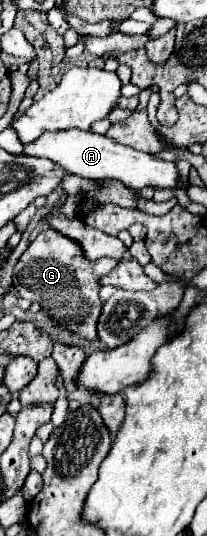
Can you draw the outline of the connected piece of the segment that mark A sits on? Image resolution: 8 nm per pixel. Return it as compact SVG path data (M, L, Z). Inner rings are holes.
M76 129L44 131L44 135L40 135L40 139L36 139L36 143L24 145L24 155L46 157L46 159L58 163L60 167L64 167L66 171L80 175L80 177L118 179L126 187L134 187L138 191L146 185L160 187L160 189L164 189L164 187L176 189L176 181L178 181L178 171L176 171L174 163L154 159L152 155L140 153L132 147L118 145L116 141L108 139L106 135L98 135L92 131L76 131Z

